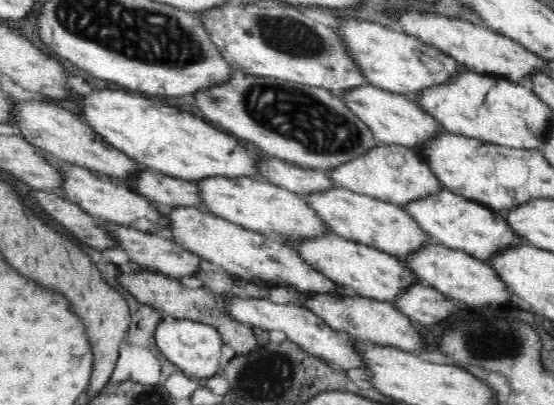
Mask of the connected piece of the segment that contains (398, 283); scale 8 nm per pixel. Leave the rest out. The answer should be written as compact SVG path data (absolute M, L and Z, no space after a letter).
M334 232L328 236L317 237L313 241L299 241L299 243L286 241L285 243L296 249L297 253L317 271L345 287L349 292L369 299L375 298L382 302L393 303L419 283L415 272L399 257L345 239Z

